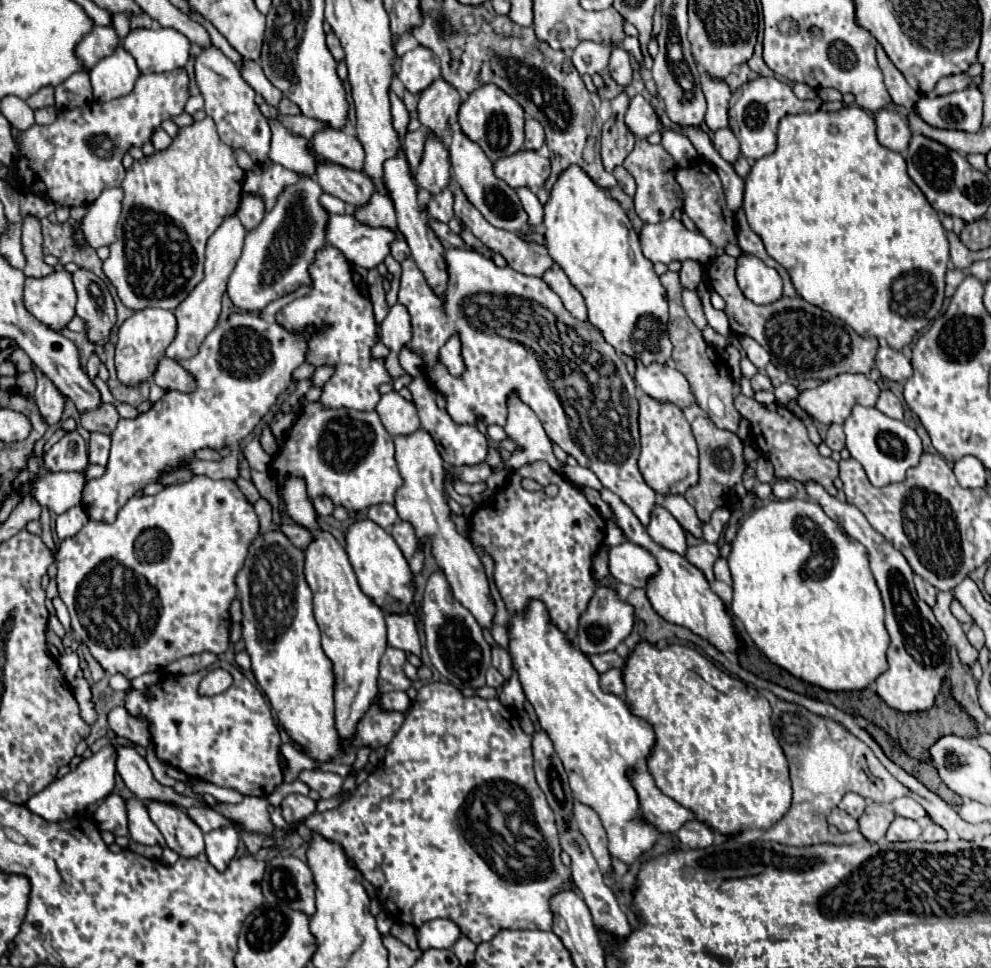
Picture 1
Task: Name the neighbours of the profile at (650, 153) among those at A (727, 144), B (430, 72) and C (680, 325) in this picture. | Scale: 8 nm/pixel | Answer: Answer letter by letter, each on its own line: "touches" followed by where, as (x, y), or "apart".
A: apart
B: apart
C: apart

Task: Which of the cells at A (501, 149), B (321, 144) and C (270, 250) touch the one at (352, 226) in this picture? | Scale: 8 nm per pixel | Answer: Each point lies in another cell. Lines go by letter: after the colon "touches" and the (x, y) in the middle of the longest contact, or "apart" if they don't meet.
A: apart
B: apart
C: touches (326, 230)

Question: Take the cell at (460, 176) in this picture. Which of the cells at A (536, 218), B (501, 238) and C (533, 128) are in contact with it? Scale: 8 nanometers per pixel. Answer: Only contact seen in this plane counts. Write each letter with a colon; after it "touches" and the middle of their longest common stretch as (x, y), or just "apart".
A: touches (522, 206)
B: touches (481, 212)
C: apart

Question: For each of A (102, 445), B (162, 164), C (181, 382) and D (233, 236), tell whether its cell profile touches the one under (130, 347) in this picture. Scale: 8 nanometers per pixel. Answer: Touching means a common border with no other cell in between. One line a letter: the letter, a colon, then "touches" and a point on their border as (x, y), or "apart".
A: apart
B: touches (155, 307)
C: touches (155, 366)
D: touches (176, 331)

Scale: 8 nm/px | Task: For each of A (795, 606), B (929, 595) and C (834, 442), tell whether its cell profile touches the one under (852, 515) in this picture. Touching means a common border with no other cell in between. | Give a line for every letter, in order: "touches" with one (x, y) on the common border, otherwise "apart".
A: touches (871, 573)
B: touches (919, 596)
C: apart

